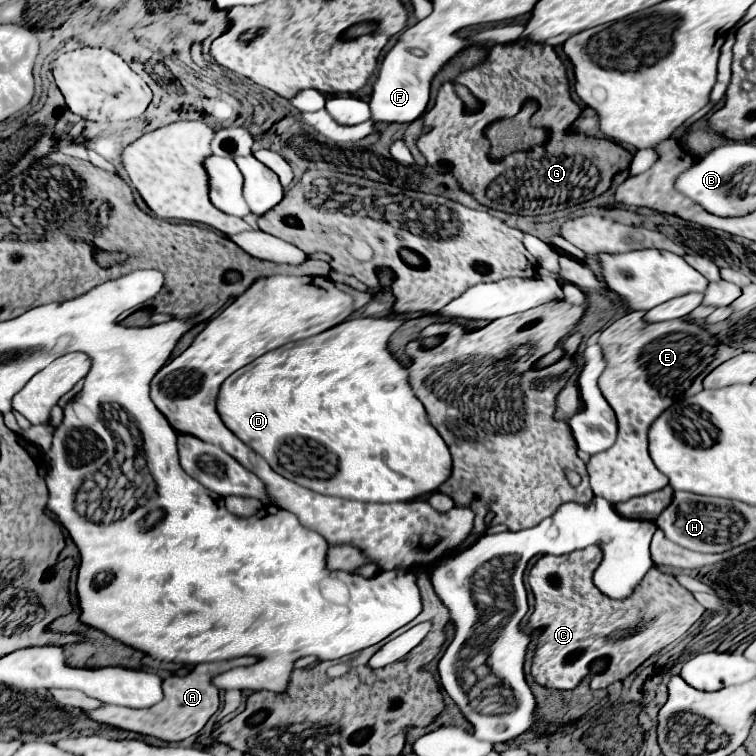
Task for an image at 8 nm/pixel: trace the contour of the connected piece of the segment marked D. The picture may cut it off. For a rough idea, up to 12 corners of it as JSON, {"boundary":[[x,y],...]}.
{"boundary":[[345,320],[233,372],[217,410],[313,492],[405,502],[453,458]]}

